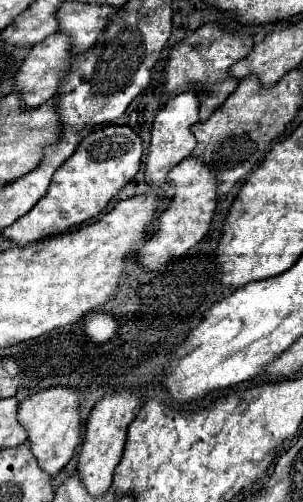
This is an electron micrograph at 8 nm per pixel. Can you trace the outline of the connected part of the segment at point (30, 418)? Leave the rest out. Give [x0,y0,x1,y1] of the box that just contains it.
[18,386,82,476]

